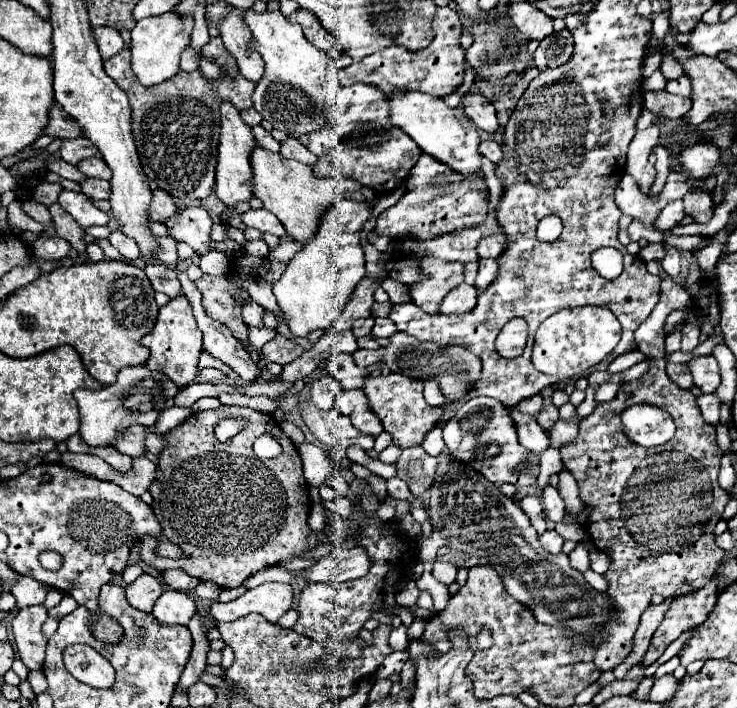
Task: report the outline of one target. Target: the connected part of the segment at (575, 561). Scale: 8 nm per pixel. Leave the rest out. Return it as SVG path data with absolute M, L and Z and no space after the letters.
M578 543L576 549L574 549L568 557L570 557L572 569L576 569L576 571L580 571L580 573L584 573L584 571L590 569L590 563L588 563L588 549L586 549L582 543Z

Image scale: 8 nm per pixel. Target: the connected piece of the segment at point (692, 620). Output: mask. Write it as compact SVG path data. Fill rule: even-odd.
M710 581L704 589L698 589L692 595L674 599L670 609L664 615L664 621L660 623L660 627L652 637L650 649L646 651L640 663L644 667L652 665L672 641L676 641L684 631L700 625L700 621L704 621L704 617L708 617L708 613L714 609L716 597L718 597L716 581Z

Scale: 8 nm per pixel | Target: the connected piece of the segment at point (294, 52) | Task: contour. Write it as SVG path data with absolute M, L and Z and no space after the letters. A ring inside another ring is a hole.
M250 9L250 11L244 13L244 21L246 21L246 25L252 31L252 49L258 51L262 55L264 63L266 63L264 77L256 83L256 91L252 95L254 109L266 121L270 121L274 129L284 131L288 137L294 137L294 133L308 135L308 133L314 133L314 131L322 129L326 125L326 121L328 121L326 119L326 113L330 109L328 105L332 105L332 95L326 89L326 69L332 63L332 59L324 51L312 47L306 41L300 25L290 23L280 11L274 11L274 13L270 13L270 11L266 11L266 13L254 13Z

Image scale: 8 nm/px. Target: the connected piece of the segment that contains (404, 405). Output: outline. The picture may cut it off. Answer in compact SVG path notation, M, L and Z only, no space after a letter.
M390 373L390 375L378 375L378 377L368 377L364 381L362 391L368 397L368 407L380 417L380 423L384 431L388 431L394 439L394 445L400 449L420 445L430 429L434 429L440 421L440 411L436 407L430 407L424 401L424 383L422 381L412 381L406 375L400 373Z

